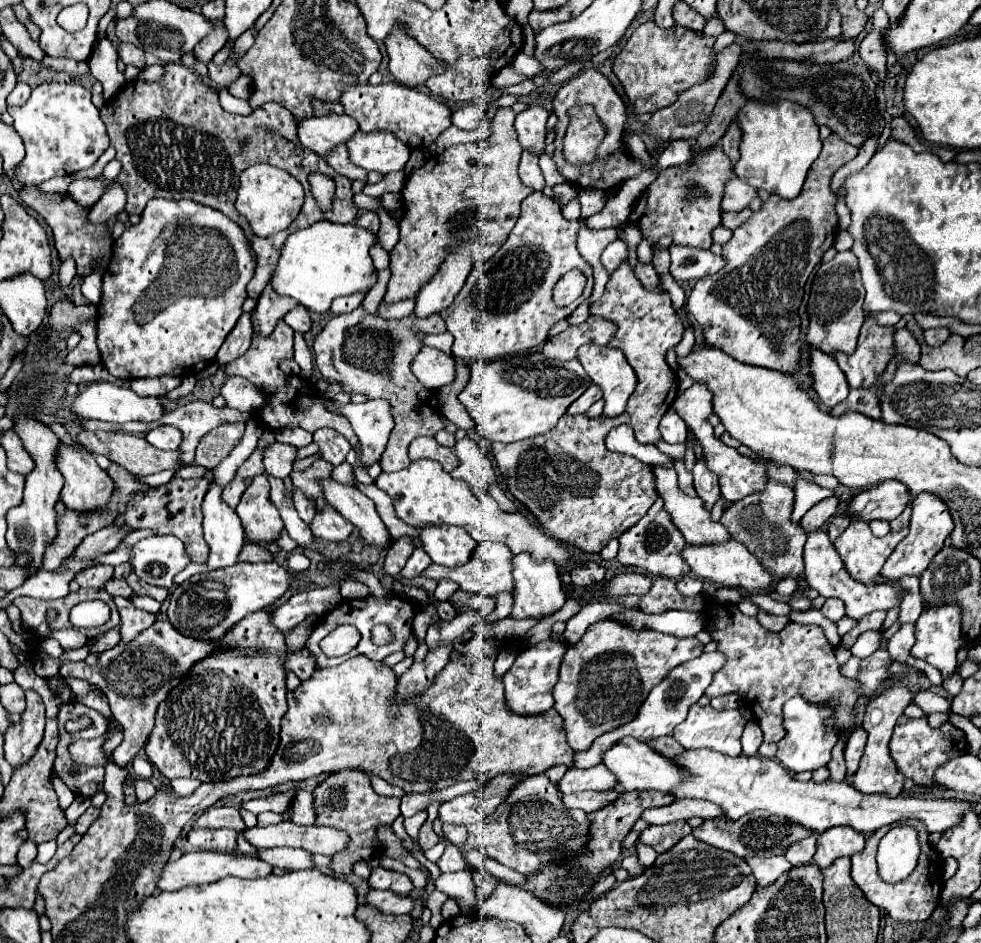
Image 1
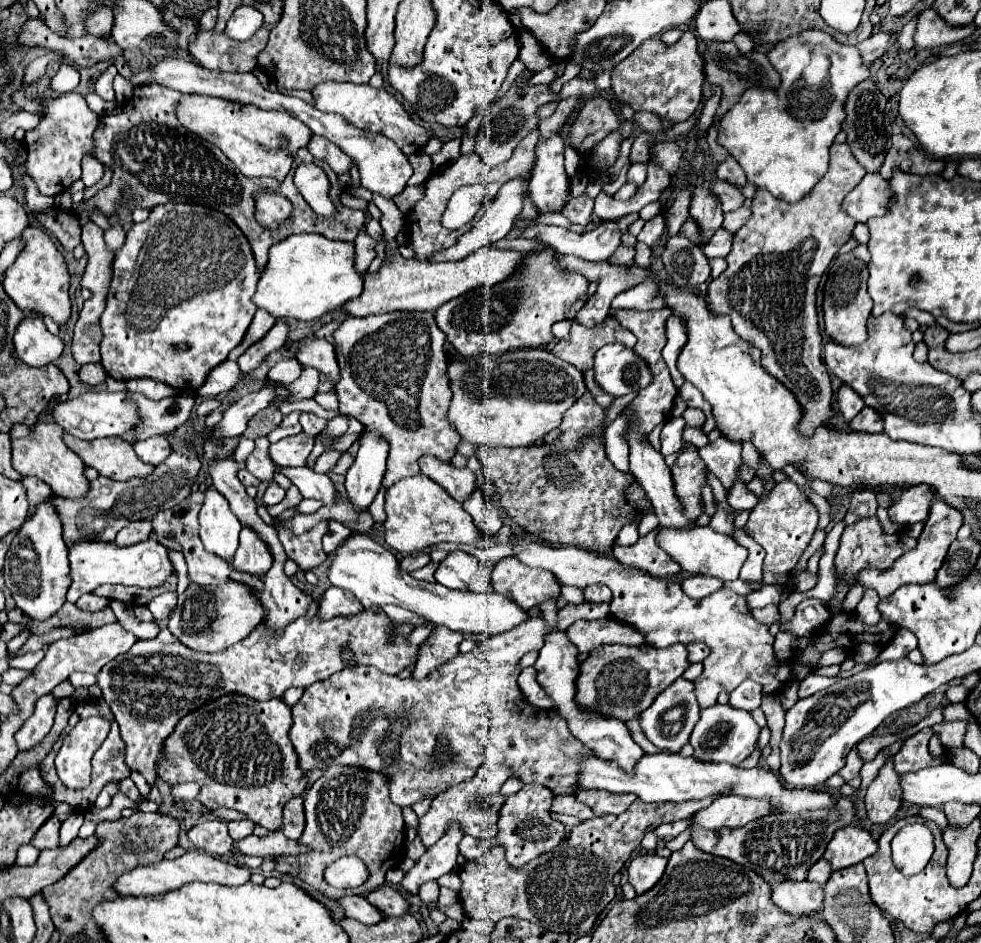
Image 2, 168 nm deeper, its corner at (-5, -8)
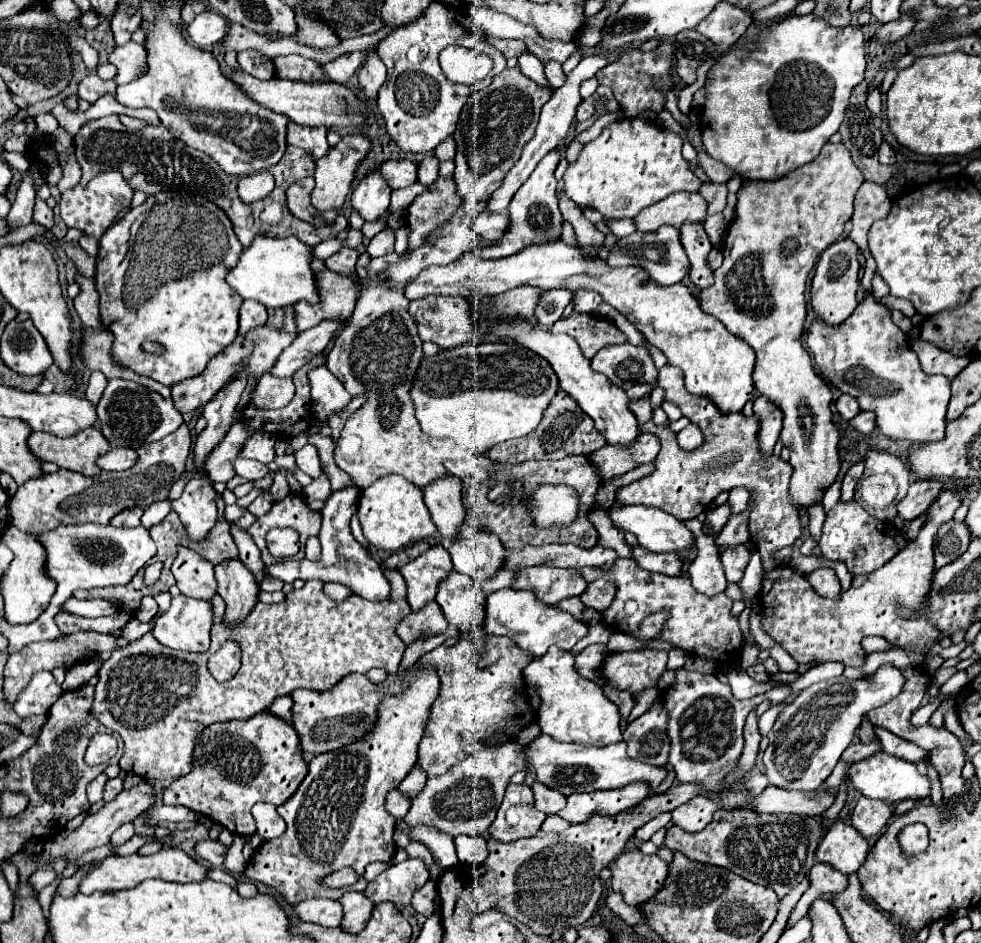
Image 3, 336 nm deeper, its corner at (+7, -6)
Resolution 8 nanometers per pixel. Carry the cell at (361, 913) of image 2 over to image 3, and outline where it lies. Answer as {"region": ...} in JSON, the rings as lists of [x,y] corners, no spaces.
{"region":[[[307,899],[307,901],[301,901],[295,907],[295,911],[303,921],[319,923],[325,927],[339,927],[341,915],[343,915],[341,903],[333,899]]]}

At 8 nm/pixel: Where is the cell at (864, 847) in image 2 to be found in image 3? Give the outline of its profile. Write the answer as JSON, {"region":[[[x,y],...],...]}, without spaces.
{"region":[[[837,819],[817,847],[817,861],[829,863],[837,871],[849,875],[857,873],[869,851],[869,843],[849,823]]]}

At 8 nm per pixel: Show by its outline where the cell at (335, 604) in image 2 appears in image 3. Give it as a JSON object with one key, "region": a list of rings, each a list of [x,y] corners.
{"region":[[[325,583],[323,591],[331,601],[345,601],[351,597],[351,591],[341,583]]]}

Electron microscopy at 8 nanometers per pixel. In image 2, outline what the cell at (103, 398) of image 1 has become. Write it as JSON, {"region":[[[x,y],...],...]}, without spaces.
{"region":[[[87,391],[83,395],[77,395],[67,401],[57,401],[51,409],[45,413],[55,419],[57,425],[63,427],[65,433],[91,441],[97,437],[113,437],[113,435],[123,435],[133,429],[139,421],[137,405],[131,405],[125,401],[127,393],[109,393],[109,391]]]}

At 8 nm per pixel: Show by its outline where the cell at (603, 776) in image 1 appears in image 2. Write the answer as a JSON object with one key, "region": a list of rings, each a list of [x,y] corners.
{"region":[[[589,789],[589,793],[577,793],[575,795],[581,803],[589,805],[591,811],[601,817],[601,815],[607,815],[607,813],[613,813],[613,815],[619,815],[623,811],[629,809],[629,805],[637,799],[633,797],[633,793],[593,793],[593,789]]]}

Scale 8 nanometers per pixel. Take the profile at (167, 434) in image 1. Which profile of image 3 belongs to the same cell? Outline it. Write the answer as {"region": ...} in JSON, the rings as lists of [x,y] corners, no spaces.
{"region":[[[111,449],[107,455],[103,455],[97,465],[103,469],[103,471],[125,471],[129,467],[133,467],[137,463],[137,451],[135,449]]]}

